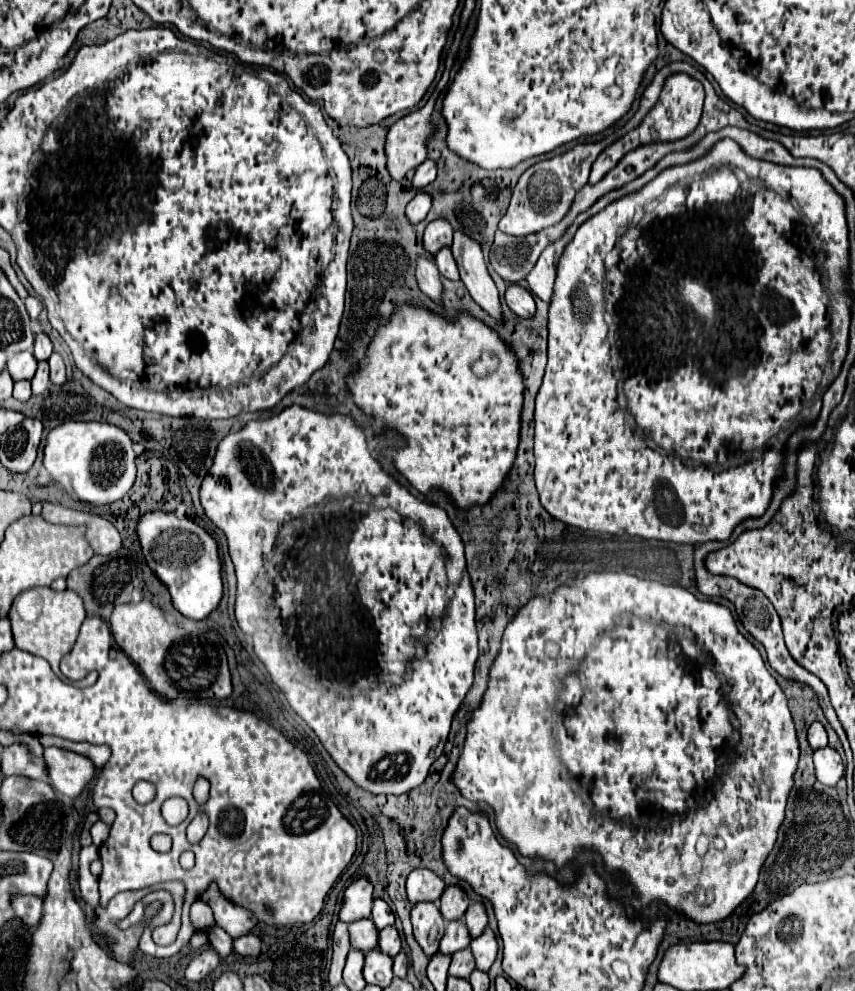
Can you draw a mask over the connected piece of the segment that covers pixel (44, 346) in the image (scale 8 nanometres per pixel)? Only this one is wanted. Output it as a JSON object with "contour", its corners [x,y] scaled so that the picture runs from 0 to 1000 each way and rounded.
{"contour":[[[51,335],[42,337],[42,347],[40,347],[40,359],[42,359],[42,363],[56,363],[58,357],[61,357],[61,345],[58,345],[58,341]]]}

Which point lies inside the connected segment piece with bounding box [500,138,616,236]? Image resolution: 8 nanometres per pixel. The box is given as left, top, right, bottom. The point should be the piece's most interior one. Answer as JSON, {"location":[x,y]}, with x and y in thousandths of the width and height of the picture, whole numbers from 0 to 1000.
{"location":[636,195]}

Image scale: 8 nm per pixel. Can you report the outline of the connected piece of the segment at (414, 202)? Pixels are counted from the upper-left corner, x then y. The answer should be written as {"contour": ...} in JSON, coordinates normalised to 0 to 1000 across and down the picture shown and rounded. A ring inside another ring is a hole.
{"contour":[[[489,194],[475,208],[475,218],[482,226],[489,226],[498,220],[501,212],[505,208],[505,198],[501,194]]]}

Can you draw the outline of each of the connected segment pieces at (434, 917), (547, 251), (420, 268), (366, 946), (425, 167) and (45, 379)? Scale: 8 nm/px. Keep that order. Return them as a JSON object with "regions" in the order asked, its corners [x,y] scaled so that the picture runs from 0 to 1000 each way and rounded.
{"regions":[[[[489,910],[482,916],[482,934],[484,945],[498,965],[505,965],[512,959],[512,951],[519,942],[519,924],[515,922],[508,910]]],[[[671,224],[662,236],[657,236],[657,240],[653,240],[650,244],[646,244],[643,248],[636,250],[636,254],[632,256],[627,268],[622,270],[622,274],[618,276],[618,289],[620,293],[636,305],[643,305],[646,301],[646,291],[648,291],[648,281],[650,281],[650,266],[655,256],[660,254],[660,248],[669,242],[671,234],[676,232],[676,224]]],[[[491,258],[487,262],[487,285],[489,285],[489,291],[503,299],[505,303],[515,303],[515,295],[517,295],[517,287],[515,287],[515,276],[512,276],[512,270],[508,266],[505,260],[498,260],[498,258]]],[[[433,926],[409,932],[409,953],[421,959],[435,959],[442,955],[442,936]]],[[[496,161],[494,168],[487,170],[487,176],[484,176],[482,186],[484,186],[484,190],[496,190],[503,184],[508,184],[508,180],[510,180],[510,163]]],[[[44,365],[42,379],[37,381],[37,398],[44,400],[58,390],[58,379],[56,379],[56,365]]]]}

